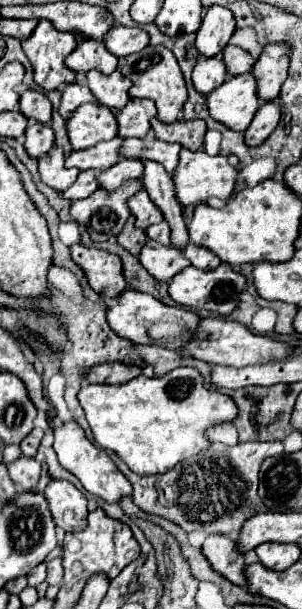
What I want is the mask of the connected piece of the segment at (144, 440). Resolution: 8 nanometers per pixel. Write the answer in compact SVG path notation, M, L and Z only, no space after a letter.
M176 368L162 378L136 376L130 382L108 386L108 384L90 384L82 386L78 392L80 406L84 408L86 420L94 432L94 440L100 448L116 452L136 474L164 474L172 470L178 462L200 454L208 448L204 432L222 422L236 418L236 404L230 396L220 394L216 388L204 388L202 376L194 368Z

